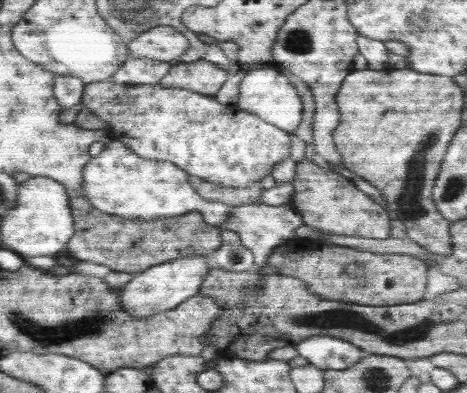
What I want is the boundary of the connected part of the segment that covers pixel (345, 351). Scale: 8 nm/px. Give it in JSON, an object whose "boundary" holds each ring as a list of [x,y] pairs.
{"boundary":[[[330,336],[306,338],[294,347],[299,357],[306,359],[309,365],[322,370],[344,370],[372,356],[350,342]]]}

